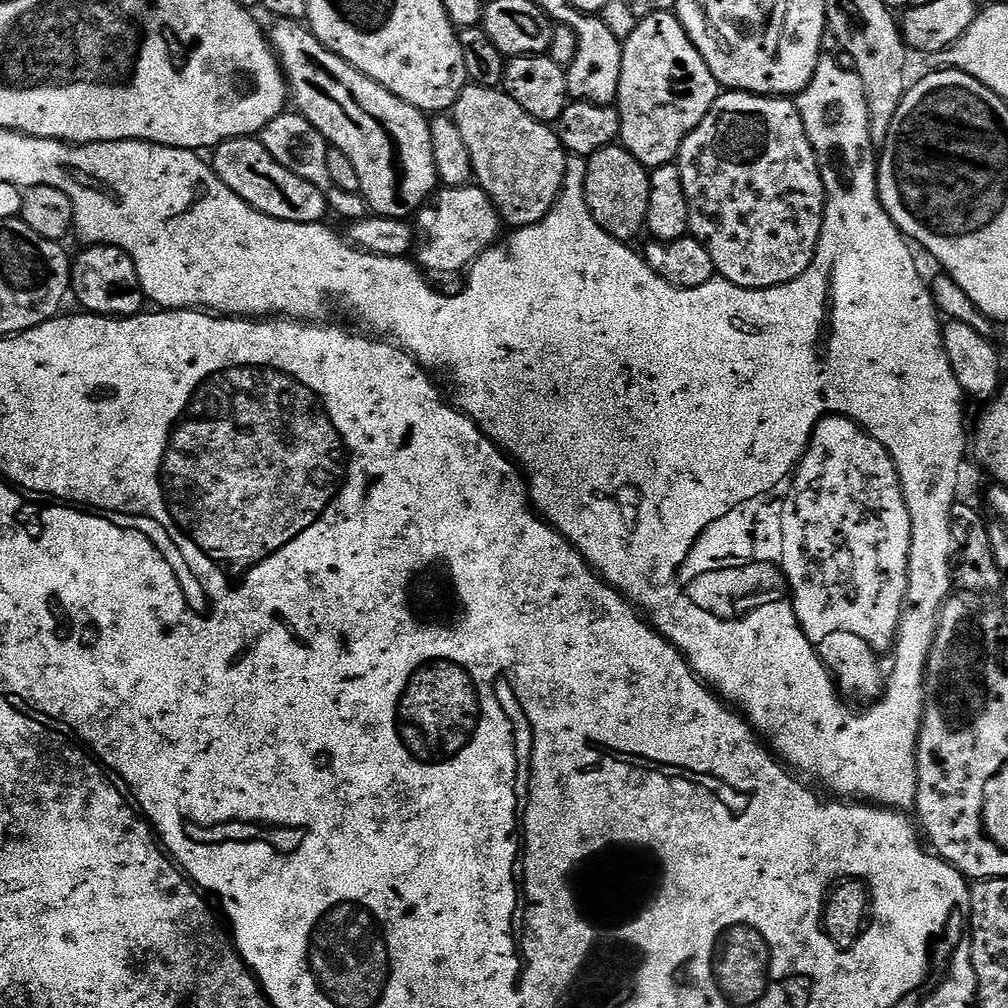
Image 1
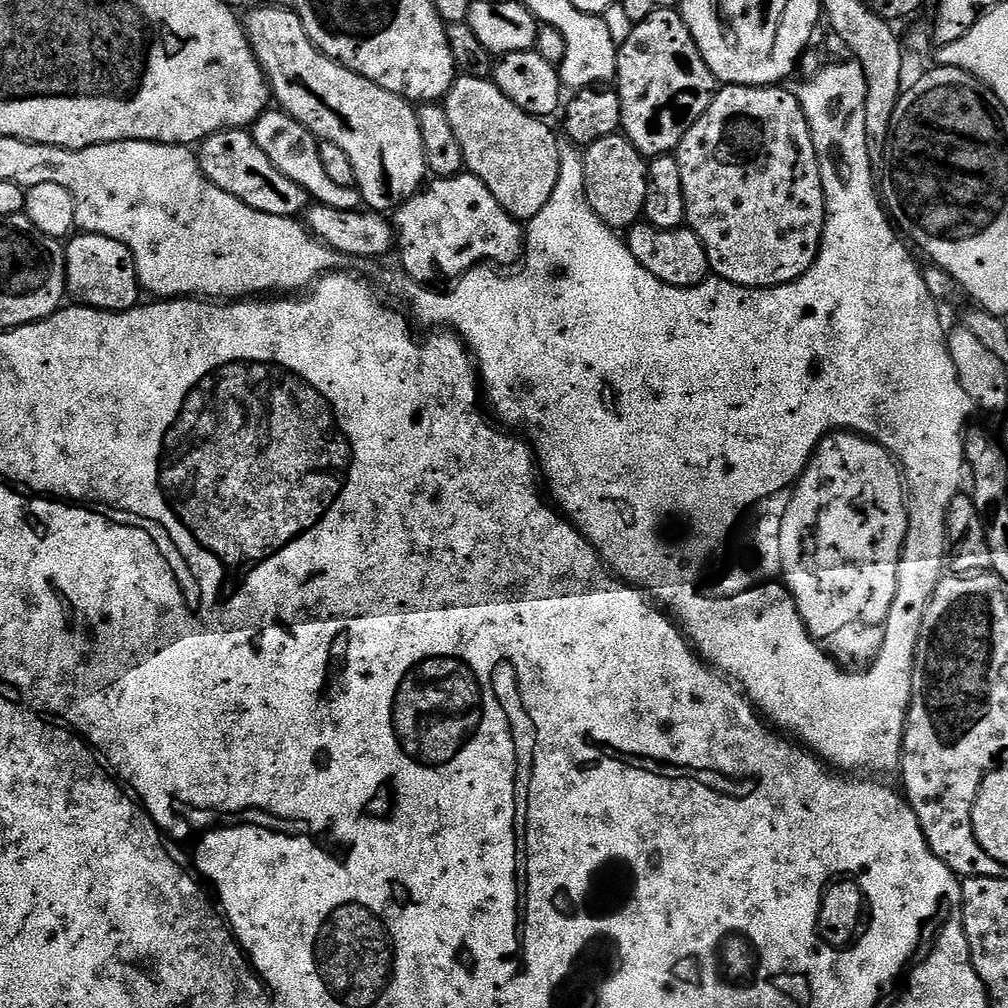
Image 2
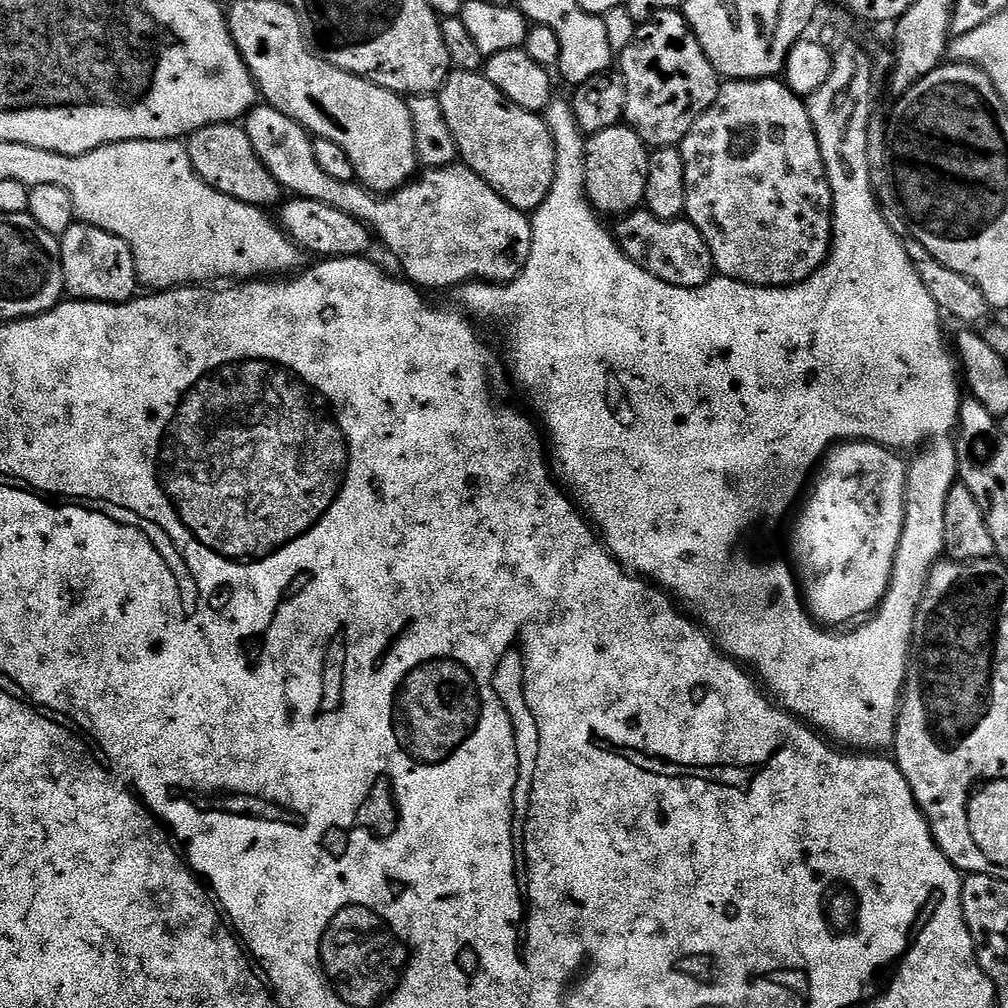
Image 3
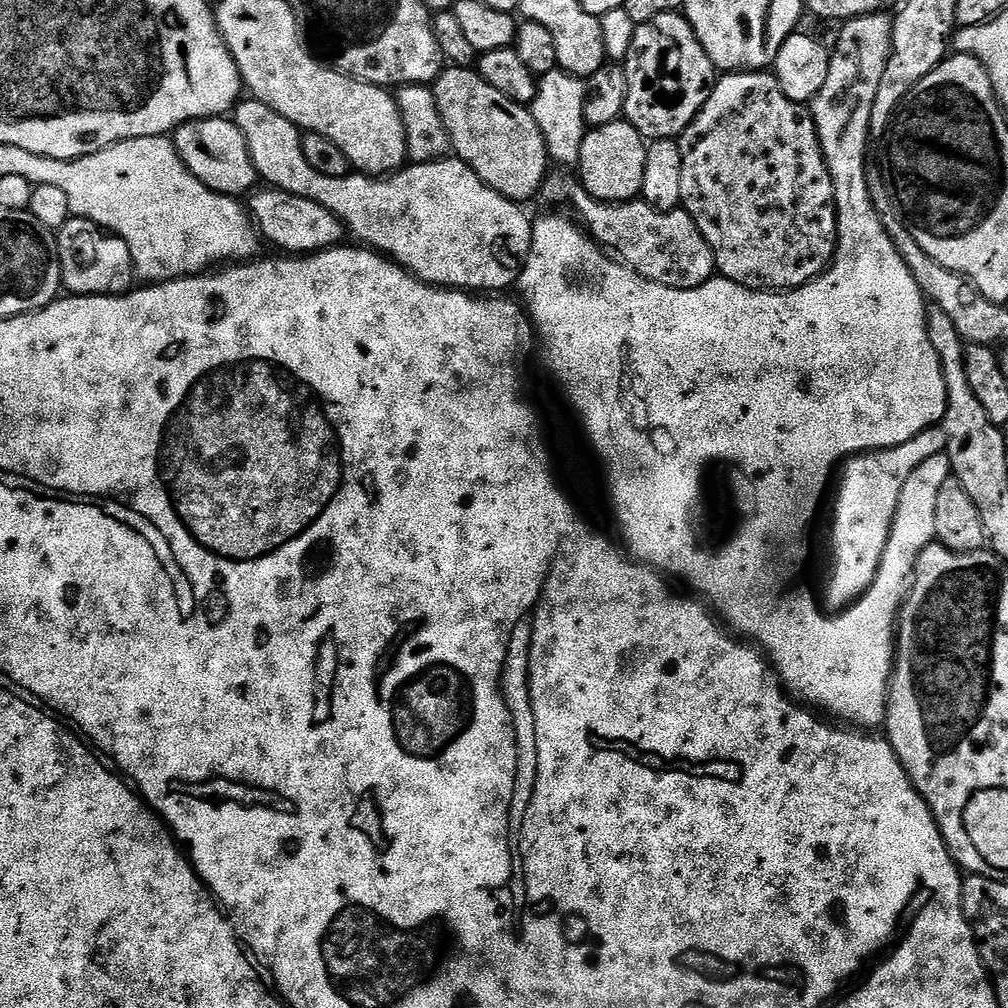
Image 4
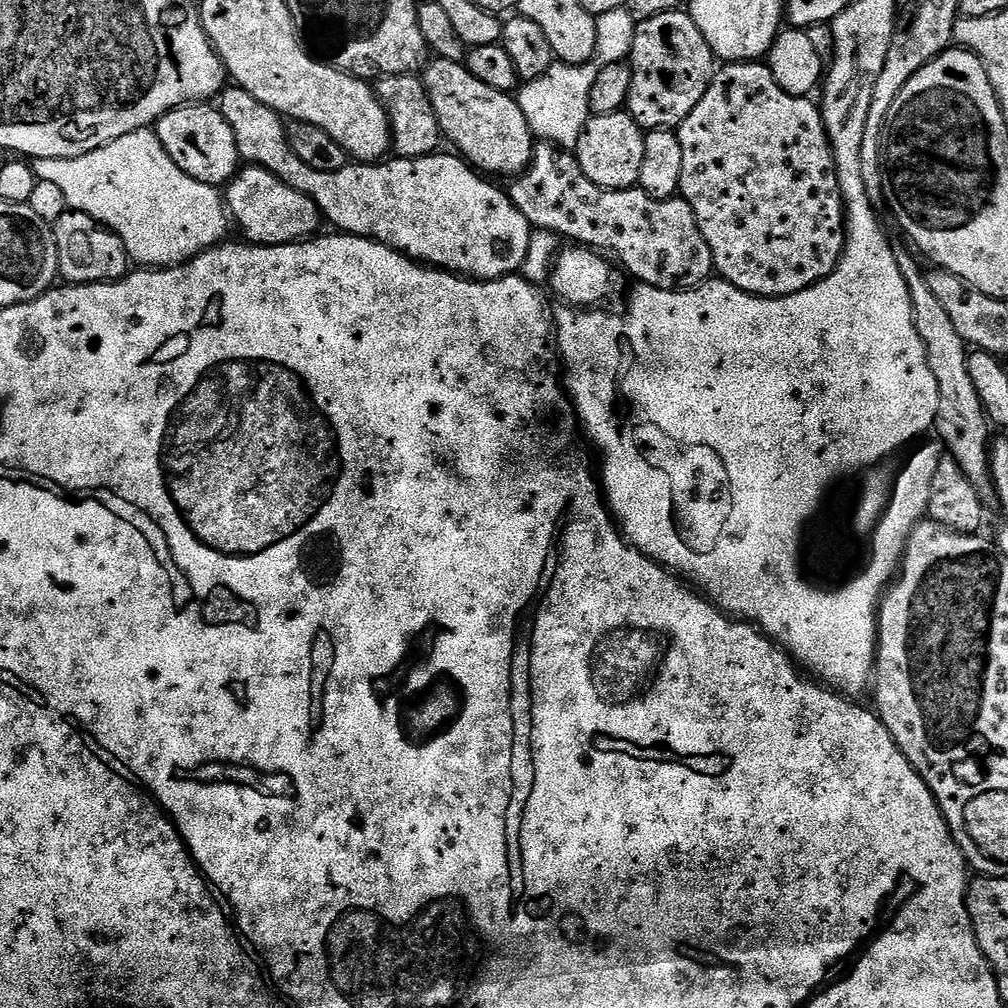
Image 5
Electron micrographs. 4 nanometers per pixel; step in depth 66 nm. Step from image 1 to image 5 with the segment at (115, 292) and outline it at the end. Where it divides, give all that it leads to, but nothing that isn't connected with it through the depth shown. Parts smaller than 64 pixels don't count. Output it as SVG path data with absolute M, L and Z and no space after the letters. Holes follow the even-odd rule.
M69 210L51 225L51 230L58 250L60 276L68 279L65 281L69 285L108 284L111 280L120 280L128 275L130 261L126 246L122 246L122 238L118 238L94 218Z

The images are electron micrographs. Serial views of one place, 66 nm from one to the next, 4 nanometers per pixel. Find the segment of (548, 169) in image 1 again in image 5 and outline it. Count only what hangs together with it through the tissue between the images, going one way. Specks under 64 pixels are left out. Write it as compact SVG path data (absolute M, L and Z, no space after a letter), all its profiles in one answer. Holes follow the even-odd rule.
M432 58L427 64L423 69L422 79L426 86L426 94L430 94L430 106L434 106L434 114L438 118L441 133L446 137L447 143L449 140L457 148L453 149L463 159L489 177L515 178L524 172L532 162L534 137L526 122L526 114L522 114L520 109L519 99L513 98L507 92L494 90L494 86L486 86L486 82L478 82L478 78L474 78L474 74L470 74L470 70L461 62Z

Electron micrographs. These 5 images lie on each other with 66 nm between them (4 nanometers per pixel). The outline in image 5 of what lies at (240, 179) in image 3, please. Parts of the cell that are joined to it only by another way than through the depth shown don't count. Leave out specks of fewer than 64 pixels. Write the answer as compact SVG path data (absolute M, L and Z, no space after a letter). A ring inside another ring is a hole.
M197 102L171 108L162 119L156 121L154 131L166 154L174 158L178 170L190 174L190 178L198 178L198 182L213 186L227 185L241 167L234 130L230 130L230 122L222 118L219 107L211 103Z

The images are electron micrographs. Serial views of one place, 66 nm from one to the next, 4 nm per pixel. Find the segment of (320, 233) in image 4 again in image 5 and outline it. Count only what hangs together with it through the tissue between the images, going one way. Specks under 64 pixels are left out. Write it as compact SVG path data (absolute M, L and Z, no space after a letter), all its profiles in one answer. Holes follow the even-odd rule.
M244 166L226 185L226 212L231 223L240 227L240 232L249 244L282 246L309 239L321 231L322 217L318 206L306 194L286 186L282 178L270 174L270 170Z

